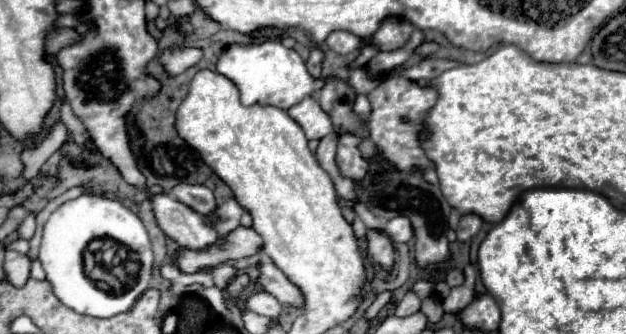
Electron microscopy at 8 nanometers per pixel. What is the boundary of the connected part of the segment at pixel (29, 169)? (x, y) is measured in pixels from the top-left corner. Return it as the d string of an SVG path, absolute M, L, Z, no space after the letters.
M59 123L53 127L53 131L49 135L39 139L39 143L27 145L25 151L21 153L21 161L23 161L21 177L23 179L35 177L41 171L41 165L61 147L65 137L67 137L67 127L63 123Z

